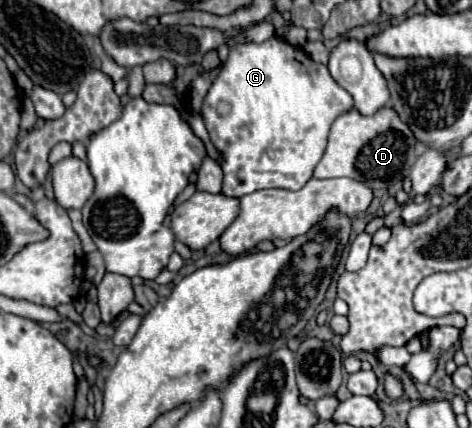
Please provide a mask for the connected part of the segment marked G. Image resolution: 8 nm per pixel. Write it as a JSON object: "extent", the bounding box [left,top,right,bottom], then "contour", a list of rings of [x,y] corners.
{"extent":[202,37,352,199],"contour":[[[270,37],[264,43],[232,45],[230,57],[208,89],[202,105],[202,119],[220,153],[220,167],[224,171],[222,193],[240,199],[260,189],[302,189],[312,179],[312,171],[324,155],[334,119],[352,107],[350,93],[332,79],[326,65],[314,63],[304,49],[292,47],[280,37]]]}

